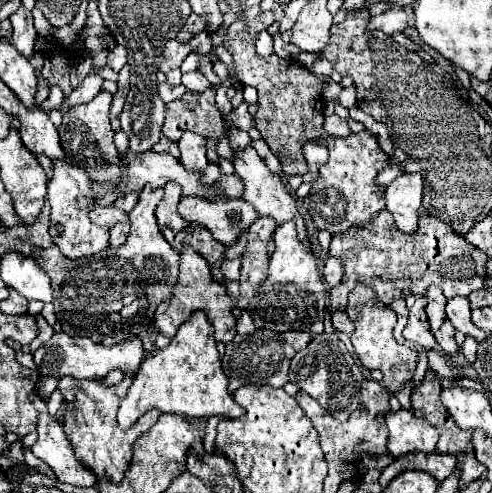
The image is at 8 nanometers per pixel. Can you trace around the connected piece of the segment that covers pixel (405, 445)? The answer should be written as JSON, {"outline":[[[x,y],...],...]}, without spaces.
{"outline":[[[400,409],[396,413],[386,415],[386,425],[390,431],[388,451],[394,457],[406,455],[410,451],[434,453],[438,431],[428,421],[418,419],[412,411]]]}

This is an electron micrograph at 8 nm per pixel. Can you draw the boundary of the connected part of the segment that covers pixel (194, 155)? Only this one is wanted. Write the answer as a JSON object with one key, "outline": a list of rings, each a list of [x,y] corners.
{"outline":[[[184,131],[182,139],[178,141],[180,147],[180,163],[184,163],[184,167],[188,167],[188,171],[204,171],[208,165],[206,159],[206,139],[192,133],[192,131]]]}

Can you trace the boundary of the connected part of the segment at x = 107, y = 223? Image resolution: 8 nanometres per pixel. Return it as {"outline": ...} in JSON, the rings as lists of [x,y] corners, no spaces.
{"outline":[[[110,205],[110,207],[94,207],[90,211],[90,219],[96,223],[96,225],[104,225],[104,227],[112,227],[116,223],[128,223],[128,215],[118,209],[116,205]]]}

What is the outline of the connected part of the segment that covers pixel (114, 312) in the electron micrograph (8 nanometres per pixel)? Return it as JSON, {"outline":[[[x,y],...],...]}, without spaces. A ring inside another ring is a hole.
{"outline":[[[144,187],[140,191],[138,203],[130,211],[128,241],[116,249],[118,257],[106,257],[106,251],[100,251],[92,257],[72,261],[64,257],[56,245],[50,249],[34,249],[32,255],[28,255],[52,279],[52,303],[64,333],[72,337],[88,337],[92,341],[98,339],[94,343],[102,343],[104,337],[120,341],[132,339],[126,335],[144,337],[144,333],[152,329],[158,305],[172,299],[172,287],[176,285],[180,267],[180,255],[160,233],[154,215],[160,199],[162,189],[152,191],[150,187]],[[84,319],[88,319],[88,323],[84,323]],[[92,319],[98,319],[98,325],[96,321],[92,325]]]}

